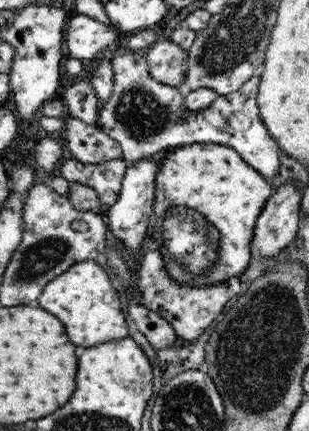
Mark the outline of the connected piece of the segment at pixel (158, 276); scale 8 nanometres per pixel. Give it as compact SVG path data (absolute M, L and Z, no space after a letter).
M153 247L153 254L147 254L147 258L149 260L141 258L136 271L136 281L141 290L139 307L165 318L179 338L196 341L211 323L221 317L231 292L229 282L219 282L205 288L197 288L191 283L178 285L169 275L165 256L159 254L156 247Z

